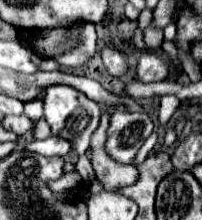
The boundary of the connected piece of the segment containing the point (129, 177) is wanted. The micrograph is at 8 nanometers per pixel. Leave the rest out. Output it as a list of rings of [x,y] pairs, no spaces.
[[[103,112],[101,124],[95,130],[91,138],[91,148],[93,148],[93,170],[95,170],[95,180],[105,188],[105,190],[121,190],[125,186],[131,186],[137,182],[139,172],[137,166],[127,166],[113,162],[107,152],[105,152],[105,138],[107,138],[107,126],[109,126],[109,114]]]

